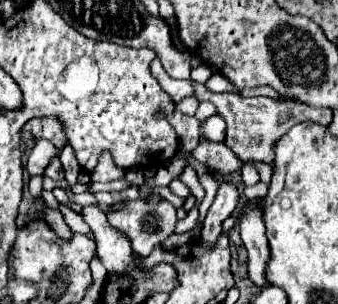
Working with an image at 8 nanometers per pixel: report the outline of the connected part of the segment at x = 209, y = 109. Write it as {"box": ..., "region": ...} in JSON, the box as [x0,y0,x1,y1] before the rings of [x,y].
{"box":[196,101,216,124],"region":[[[200,101],[198,106],[198,112],[196,112],[196,118],[200,120],[200,124],[204,124],[204,120],[208,120],[210,116],[216,116],[216,106],[209,101]]]}

